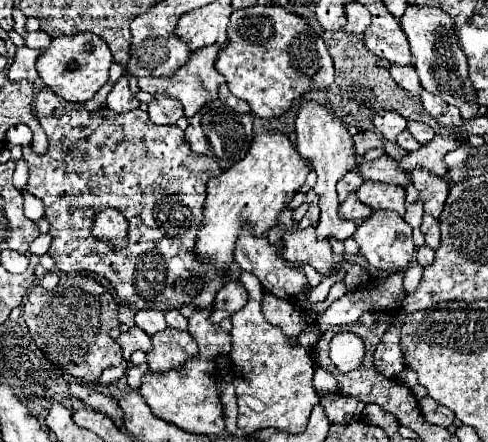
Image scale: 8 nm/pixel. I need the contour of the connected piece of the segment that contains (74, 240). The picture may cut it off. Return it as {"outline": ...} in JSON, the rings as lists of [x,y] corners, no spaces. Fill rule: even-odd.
{"outline":[[[44,87],[38,95],[36,95],[36,101],[34,101],[34,111],[36,111],[36,117],[42,125],[42,129],[46,131],[48,135],[48,141],[50,141],[50,147],[48,147],[48,153],[44,155],[36,155],[32,151],[32,147],[24,147],[24,161],[28,163],[28,171],[30,171],[30,179],[28,179],[28,193],[32,193],[34,197],[42,199],[44,205],[46,205],[46,221],[50,223],[50,235],[54,237],[52,239],[52,245],[48,249],[48,255],[54,259],[54,265],[58,271],[62,273],[74,273],[74,275],[80,275],[80,273],[94,273],[98,277],[104,277],[112,283],[114,291],[116,291],[116,297],[132,311],[138,311],[138,309],[158,309],[158,311],[168,311],[168,309],[180,309],[182,305],[192,305],[194,309],[206,309],[206,307],[212,307],[212,301],[214,301],[214,295],[218,293],[218,289],[222,289],[224,285],[224,279],[216,273],[216,265],[214,263],[202,263],[194,257],[192,253],[192,247],[194,247],[194,237],[196,233],[200,231],[200,225],[202,225],[202,209],[204,209],[204,201],[206,201],[206,181],[210,177],[214,177],[214,171],[212,169],[218,169],[218,173],[222,173],[220,165],[212,159],[212,157],[204,157],[204,155],[198,155],[190,149],[190,145],[184,141],[184,131],[178,129],[176,125],[156,125],[150,121],[148,113],[146,111],[140,111],[140,109],[134,109],[134,111],[128,111],[128,113],[114,113],[112,109],[108,107],[100,107],[96,111],[86,111],[82,103],[68,103],[64,101],[62,97],[58,97],[54,91],[50,91],[48,87]],[[102,209],[118,209],[124,213],[126,221],[128,221],[128,245],[126,247],[114,247],[110,245],[110,241],[102,241],[98,237],[92,235],[90,227],[94,223],[94,217],[98,215],[98,211]]]}

